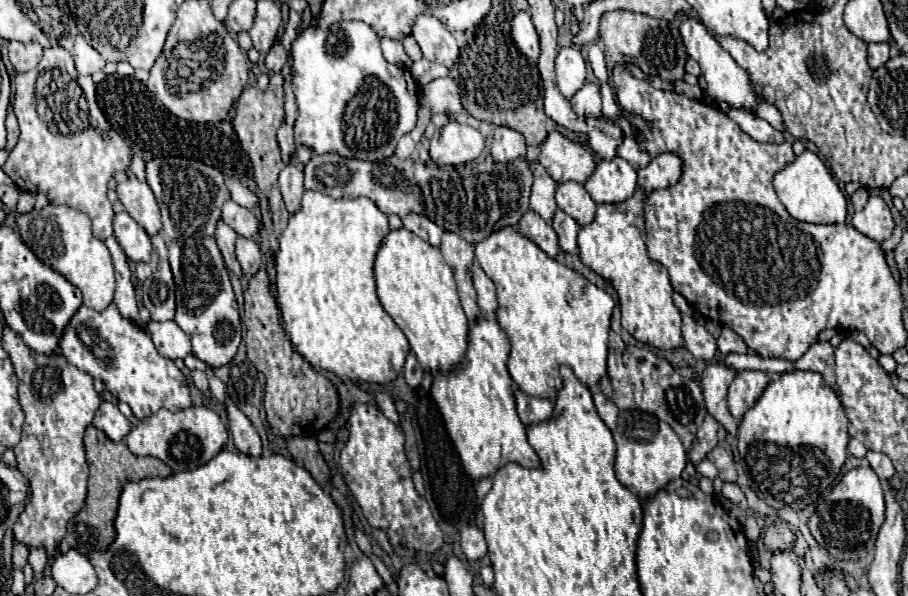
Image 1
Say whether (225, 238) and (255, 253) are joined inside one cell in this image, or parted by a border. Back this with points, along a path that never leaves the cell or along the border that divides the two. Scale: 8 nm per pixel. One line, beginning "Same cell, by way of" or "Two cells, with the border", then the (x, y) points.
Two cells, with the border (238, 236), (235, 244), (235, 254), (242, 270), (243, 279)

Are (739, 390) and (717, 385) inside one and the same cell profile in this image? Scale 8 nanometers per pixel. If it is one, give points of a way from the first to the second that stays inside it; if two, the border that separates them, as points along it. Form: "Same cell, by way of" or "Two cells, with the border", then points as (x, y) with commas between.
Two cells, with the border (736, 373), (735, 379), (728, 387), (727, 404), (733, 418), (738, 421)

